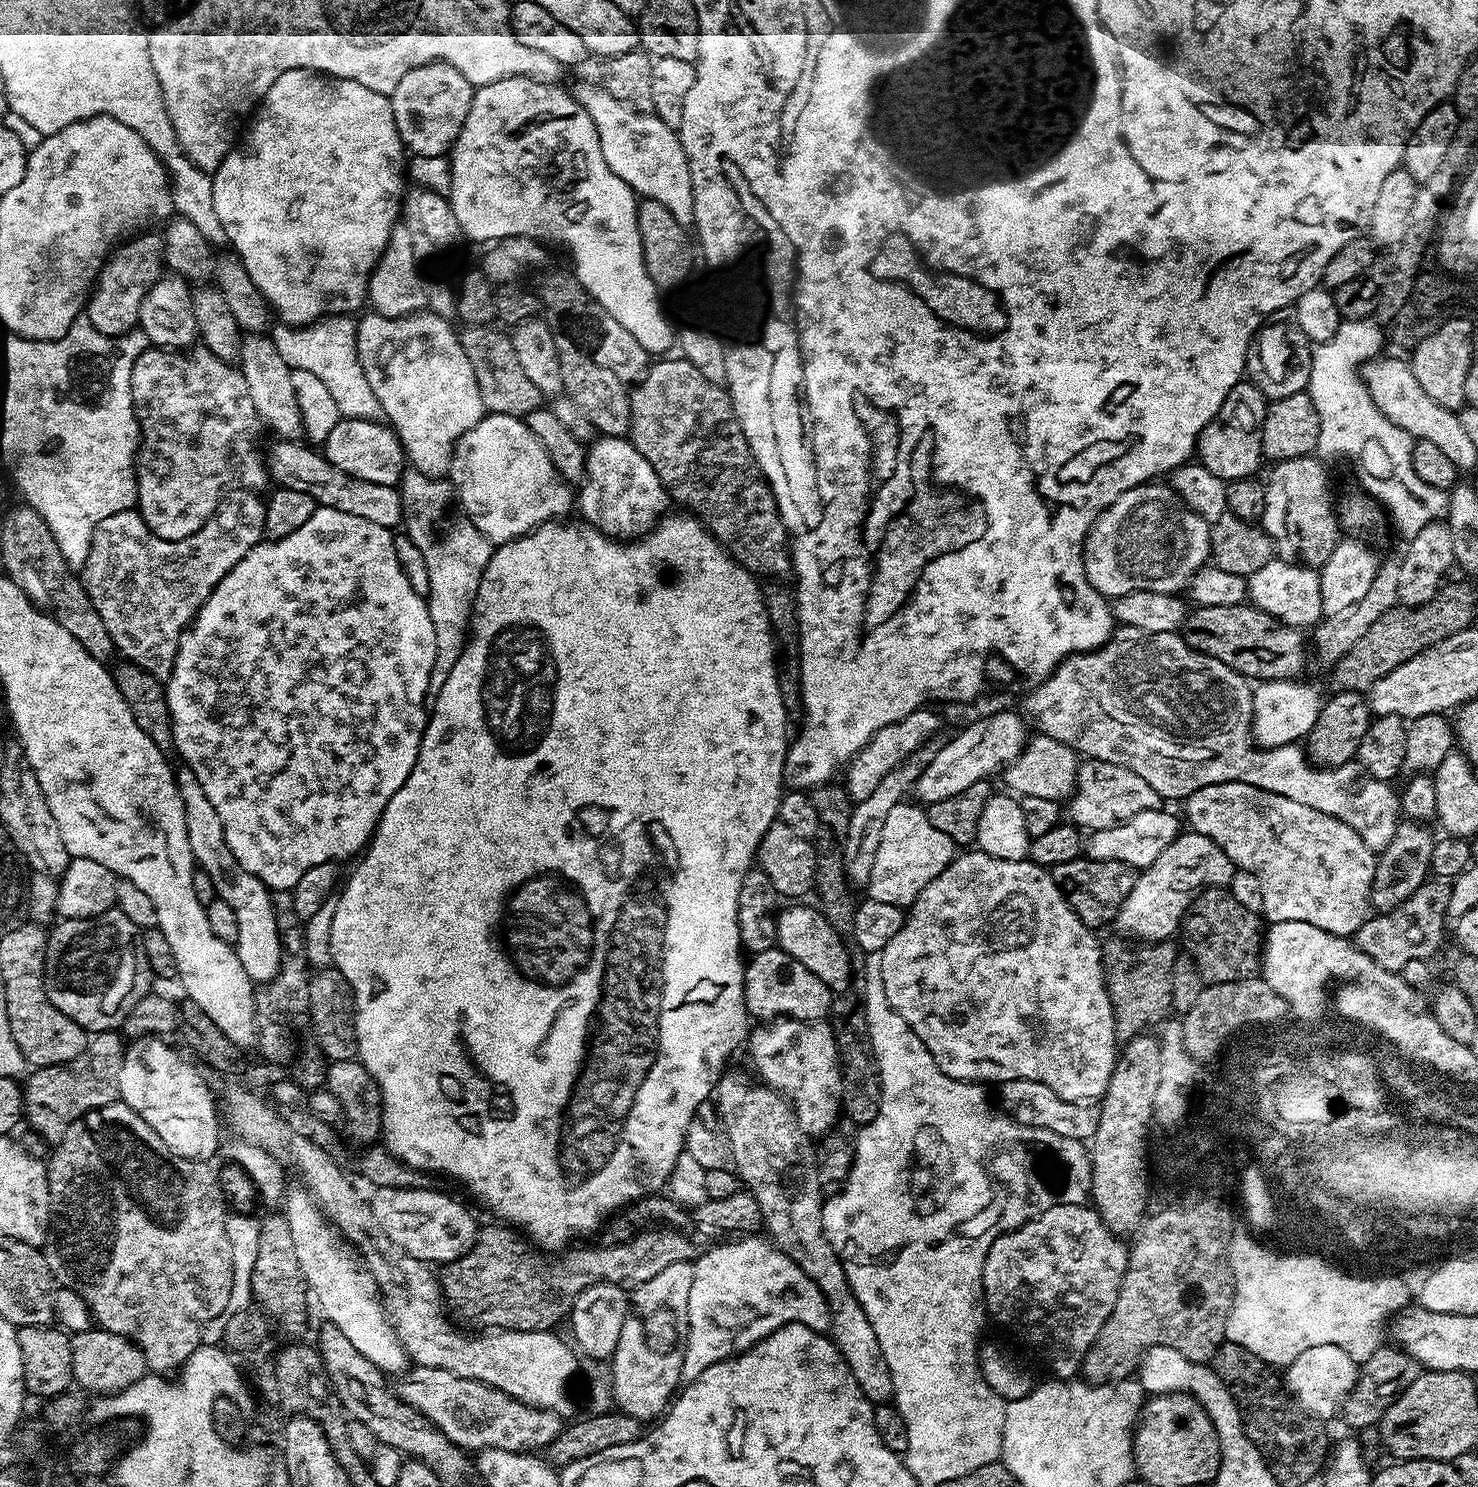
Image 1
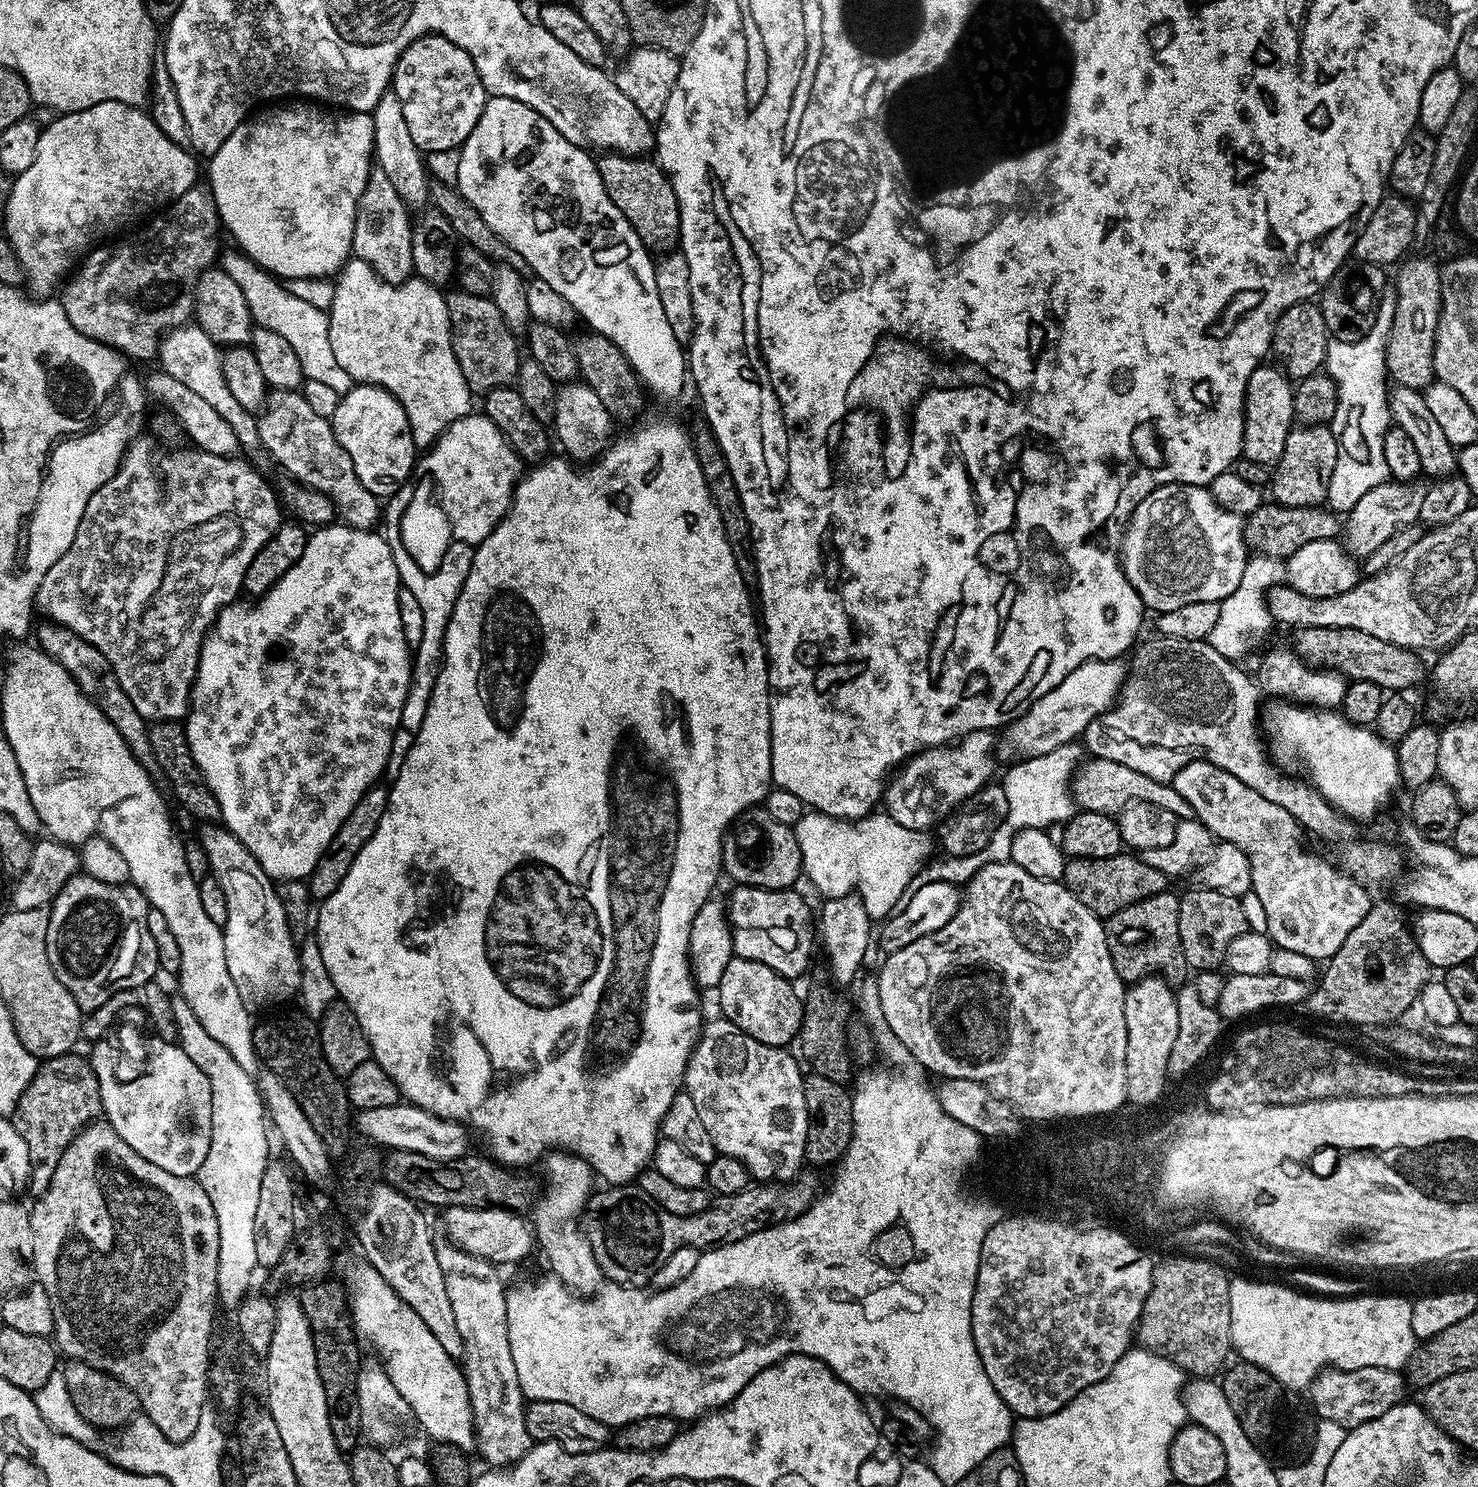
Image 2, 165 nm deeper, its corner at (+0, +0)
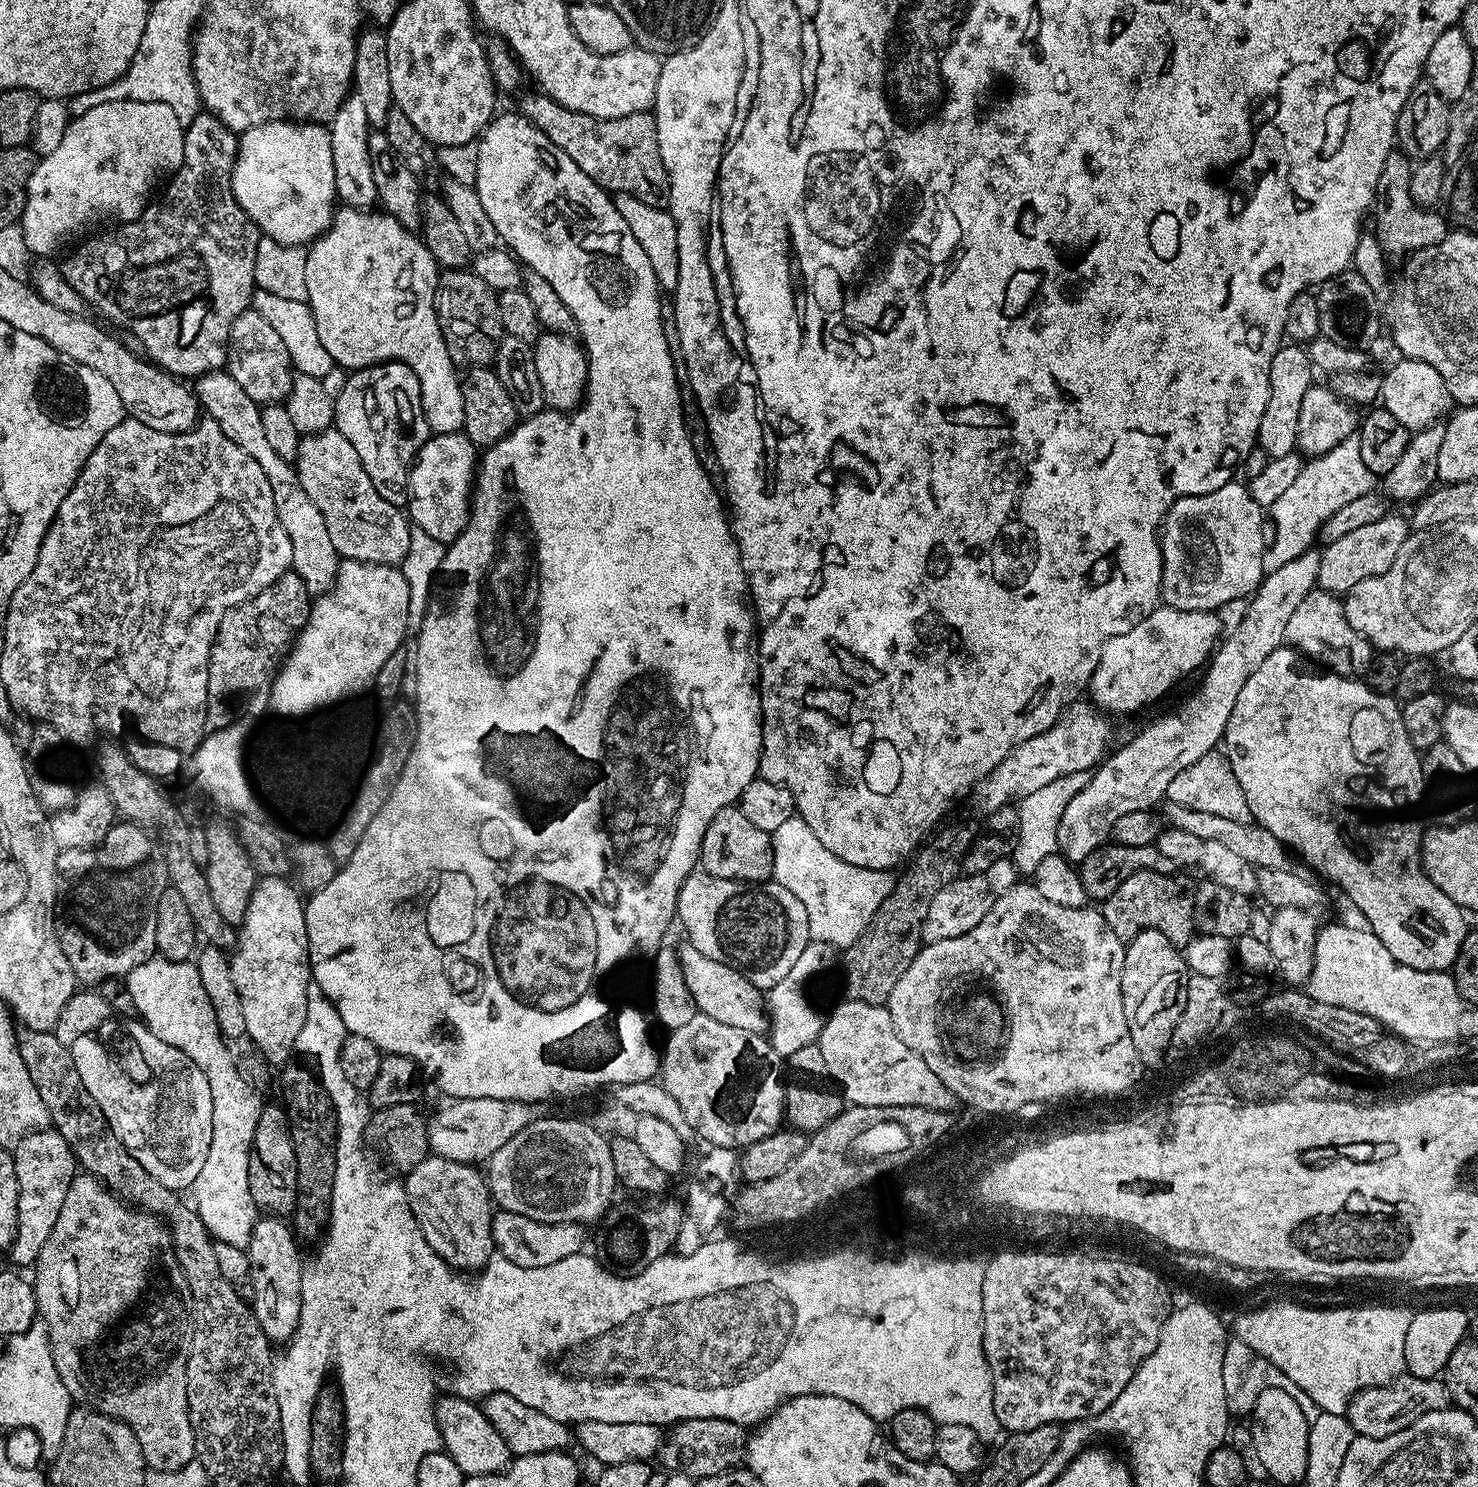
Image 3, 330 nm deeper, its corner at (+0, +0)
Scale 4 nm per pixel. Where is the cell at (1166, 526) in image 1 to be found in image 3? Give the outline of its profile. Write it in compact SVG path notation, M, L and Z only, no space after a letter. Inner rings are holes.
M1230 482L1210 494L1183 496L1168 508L1158 533L1162 556L1161 601L1169 608L1216 612L1234 598L1248 598L1260 586L1266 573L1266 512L1251 497L1243 483Z

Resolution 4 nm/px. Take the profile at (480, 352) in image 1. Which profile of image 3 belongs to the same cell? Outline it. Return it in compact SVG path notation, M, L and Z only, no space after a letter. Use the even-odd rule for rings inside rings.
M450 268L439 273L436 281L436 313L440 319L442 338L446 342L446 350L450 350L450 358L456 363L457 369L469 370L491 365L496 358L496 351L506 333L498 318L498 293L478 274L468 268Z

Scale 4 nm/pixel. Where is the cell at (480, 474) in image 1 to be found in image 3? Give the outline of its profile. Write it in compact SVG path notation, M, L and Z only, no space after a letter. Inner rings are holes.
M463 431L429 435L427 442L416 453L412 470L408 473L406 512L411 523L426 530L430 538L445 546L460 537L462 530L468 525L477 471L478 448Z

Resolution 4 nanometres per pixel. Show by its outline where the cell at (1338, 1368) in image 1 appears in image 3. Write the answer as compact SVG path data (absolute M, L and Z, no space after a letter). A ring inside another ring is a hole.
M1407 1374L1398 1376L1388 1384L1363 1388L1352 1396L1348 1404L1347 1417L1357 1435L1368 1438L1384 1438L1405 1429L1422 1414L1430 1414L1434 1410L1449 1407L1450 1397L1448 1388L1440 1378L1418 1378Z

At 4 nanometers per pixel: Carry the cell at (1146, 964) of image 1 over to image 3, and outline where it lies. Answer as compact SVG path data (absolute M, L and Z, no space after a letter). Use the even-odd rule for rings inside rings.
M1135 872L1102 902L1104 921L1118 934L1122 941L1135 938L1142 930L1158 930L1170 938L1177 948L1184 949L1192 937L1197 935L1194 914L1196 884L1188 874L1158 874L1157 872Z

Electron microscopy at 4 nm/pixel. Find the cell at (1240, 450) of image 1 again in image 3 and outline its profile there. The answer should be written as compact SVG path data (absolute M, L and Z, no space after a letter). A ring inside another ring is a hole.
M1295 342L1285 343L1270 362L1270 402L1266 402L1266 414L1262 414L1262 426L1256 435L1258 446L1271 459L1282 458L1297 451L1298 413L1306 390L1313 387L1313 362L1307 351Z

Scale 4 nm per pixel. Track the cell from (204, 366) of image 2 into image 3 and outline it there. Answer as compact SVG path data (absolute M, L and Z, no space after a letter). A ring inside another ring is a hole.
M224 370L203 374L195 381L194 391L207 417L218 422L222 432L262 466L262 472L269 479L270 490L273 491L278 520L290 539L291 571L298 574L309 594L316 598L323 596L332 589L332 583L336 581L336 571L340 569L341 557L337 556L334 550L334 542L327 533L322 512L314 502L311 502L306 490L302 488L295 467L289 461L279 458L267 441L262 427L261 405L249 398L230 373Z

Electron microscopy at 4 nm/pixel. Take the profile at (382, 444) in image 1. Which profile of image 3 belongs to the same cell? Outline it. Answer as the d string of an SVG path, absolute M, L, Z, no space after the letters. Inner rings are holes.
M389 362L353 371L334 403L335 431L343 434L346 442L354 446L378 494L382 494L386 502L399 505L406 496L412 461L430 435L426 414L422 410L420 383L414 370L405 364Z

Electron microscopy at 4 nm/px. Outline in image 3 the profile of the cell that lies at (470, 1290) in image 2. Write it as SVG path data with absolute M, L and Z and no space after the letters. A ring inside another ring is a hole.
M429 1154L403 1177L402 1183L410 1210L432 1249L450 1267L465 1274L485 1268L496 1246L492 1237L494 1201L485 1173L471 1164L456 1164Z

